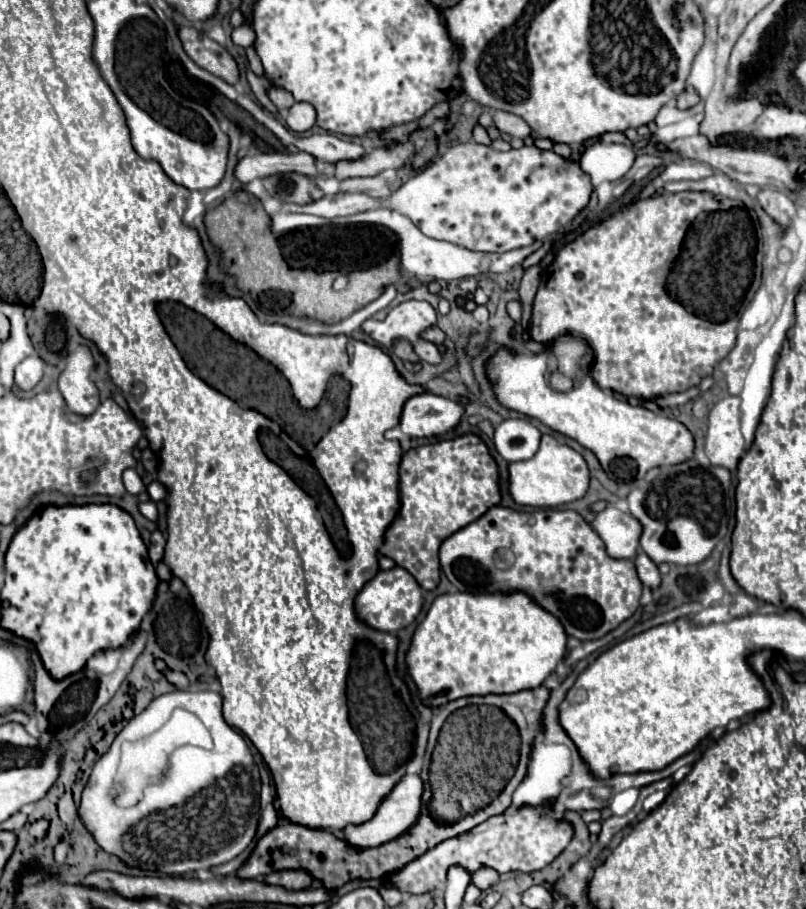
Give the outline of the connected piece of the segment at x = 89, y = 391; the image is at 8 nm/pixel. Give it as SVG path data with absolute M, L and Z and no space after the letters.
M80 345L66 357L66 369L58 379L58 389L66 407L76 415L90 415L100 405L100 393L90 379L92 371L94 359L86 345Z

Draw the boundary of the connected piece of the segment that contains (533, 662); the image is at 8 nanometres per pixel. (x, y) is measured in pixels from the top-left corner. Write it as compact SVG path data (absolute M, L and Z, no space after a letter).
M444 593L438 595L432 603L432 607L428 609L424 621L418 625L416 633L414 633L414 641L412 647L406 655L406 663L410 669L410 675L420 691L420 699L424 703L428 703L430 707L440 707L446 705L454 699L460 697L468 697L468 695L488 695L488 693L518 693L524 689L534 689L540 687L546 677L550 677L556 671L556 665L566 657L566 643L568 643L568 635L562 629L562 623L556 617L550 617L550 613L546 613L546 609L542 609L540 605L534 605L534 601L530 601L530 597L526 597L526 593Z

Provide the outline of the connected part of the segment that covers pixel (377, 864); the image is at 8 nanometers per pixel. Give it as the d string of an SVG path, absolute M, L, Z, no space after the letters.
M506 785L506 789L486 809L480 809L480 811L476 811L472 815L466 815L464 819L460 819L456 823L440 823L440 821L432 819L430 809L424 805L418 823L410 831L406 831L404 835L400 835L398 839L394 839L390 843L384 843L384 845L372 847L372 849L350 847L348 841L340 839L338 835L334 835L330 831L308 829L308 827L294 825L294 823L278 825L278 827L270 829L256 843L254 851L250 853L250 857L236 871L236 877L238 879L256 879L256 877L268 875L272 871L304 869L314 879L318 879L324 885L324 889L334 889L334 891L340 889L342 885L346 885L348 881L354 881L354 879L386 879L386 877L390 877L390 873L398 873L398 869L402 869L410 861L418 859L422 853L434 849L438 843L442 843L442 841L446 841L450 837L456 837L460 833L470 831L472 827L484 823L492 815L504 813L510 807L510 803L512 803L512 793L516 791L516 787L518 785Z

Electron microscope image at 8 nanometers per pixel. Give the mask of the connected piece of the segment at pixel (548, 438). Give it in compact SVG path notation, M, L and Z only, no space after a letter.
M542 435L538 453L528 461L510 463L510 493L516 503L528 507L558 507L584 497L588 491L588 465L568 445L560 445L552 435Z

